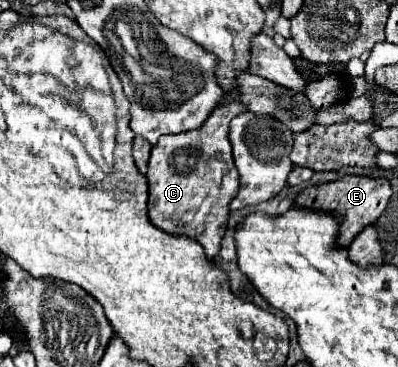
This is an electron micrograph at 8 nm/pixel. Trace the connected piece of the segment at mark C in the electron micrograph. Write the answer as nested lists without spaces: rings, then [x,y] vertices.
[[[239,102],[217,106],[211,118],[199,128],[183,134],[163,136],[151,150],[147,184],[149,184],[149,218],[163,232],[189,236],[197,240],[205,256],[215,260],[221,240],[227,232],[229,204],[239,192],[239,174],[227,140],[229,120],[247,108]]]

